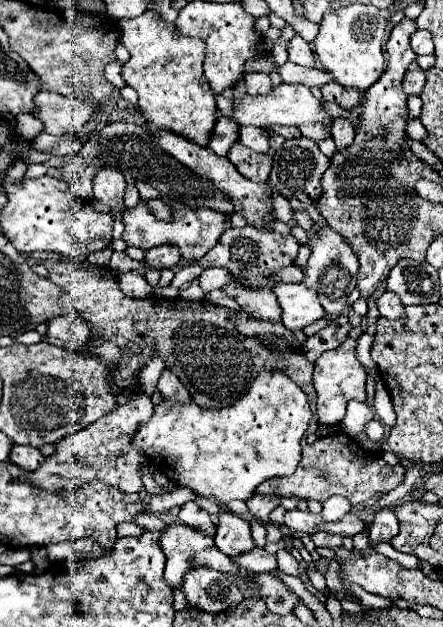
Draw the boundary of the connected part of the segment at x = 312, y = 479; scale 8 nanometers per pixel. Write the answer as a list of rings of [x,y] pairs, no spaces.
[[[345,433],[327,435],[317,439],[315,443],[301,443],[303,457],[297,465],[297,471],[289,477],[275,477],[257,487],[257,493],[261,495],[277,495],[277,497],[301,497],[301,499],[315,499],[319,503],[325,503],[331,495],[345,497],[353,507],[361,505],[363,501],[385,495],[397,485],[403,483],[405,473],[403,465],[387,465],[381,455],[369,453],[357,445],[355,439],[347,437]]]

